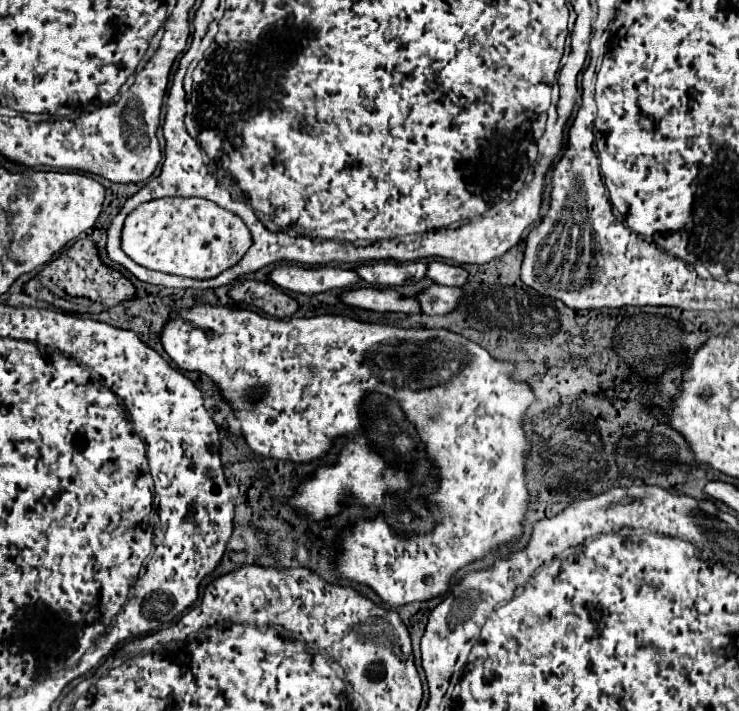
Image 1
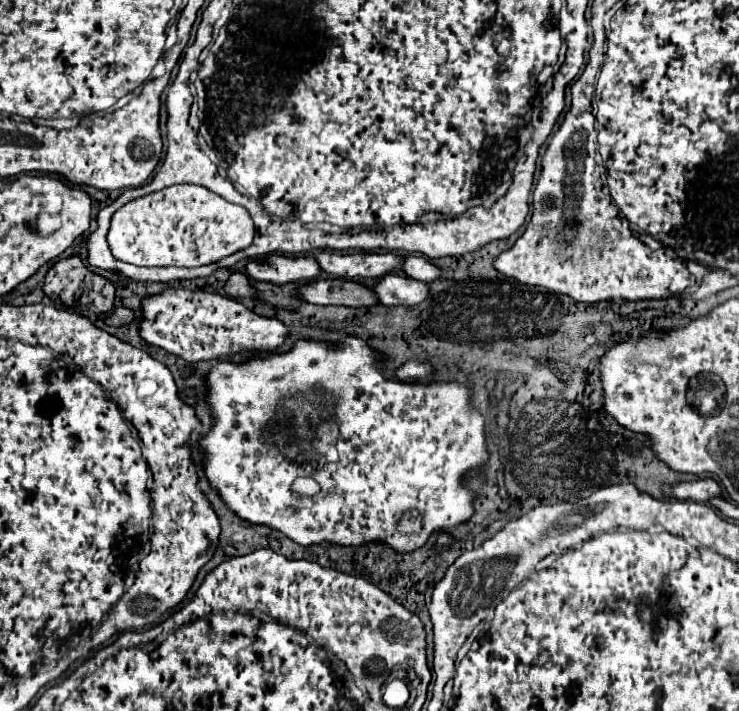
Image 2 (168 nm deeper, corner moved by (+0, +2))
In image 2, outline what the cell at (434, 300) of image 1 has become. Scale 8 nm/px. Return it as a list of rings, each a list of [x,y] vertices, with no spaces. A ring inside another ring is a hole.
[[[387,274],[373,290],[379,294],[379,302],[385,306],[415,306],[427,298],[427,284],[401,274]]]

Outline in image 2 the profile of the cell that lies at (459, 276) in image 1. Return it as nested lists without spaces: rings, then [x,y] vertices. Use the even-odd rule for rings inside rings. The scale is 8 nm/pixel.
[[[405,256],[405,266],[403,272],[415,280],[423,280],[423,282],[433,282],[435,278],[439,278],[439,268],[421,258],[421,256]]]

